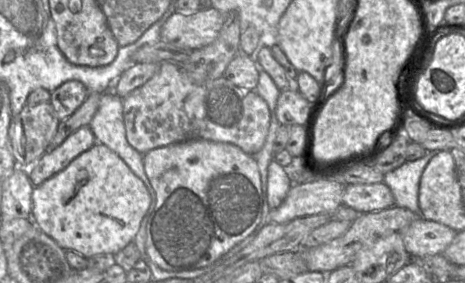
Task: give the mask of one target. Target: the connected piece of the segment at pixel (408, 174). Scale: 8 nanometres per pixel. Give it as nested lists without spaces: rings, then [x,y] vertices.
[[[427,151],[426,155],[414,161],[406,161],[400,167],[384,175],[385,183],[392,191],[395,205],[420,213],[419,187],[422,173],[438,151]]]

